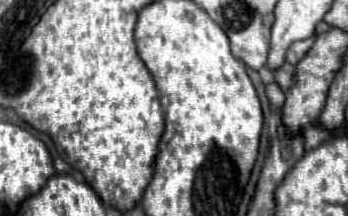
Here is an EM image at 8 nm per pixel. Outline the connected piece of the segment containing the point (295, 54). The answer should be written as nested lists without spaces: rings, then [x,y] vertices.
[[[312,36],[312,38],[306,38],[306,40],[300,40],[300,42],[294,42],[294,44],[288,48],[288,52],[286,52],[286,60],[288,60],[290,64],[296,64],[298,60],[302,60],[302,56],[310,50],[312,44],[314,44],[314,36]]]

